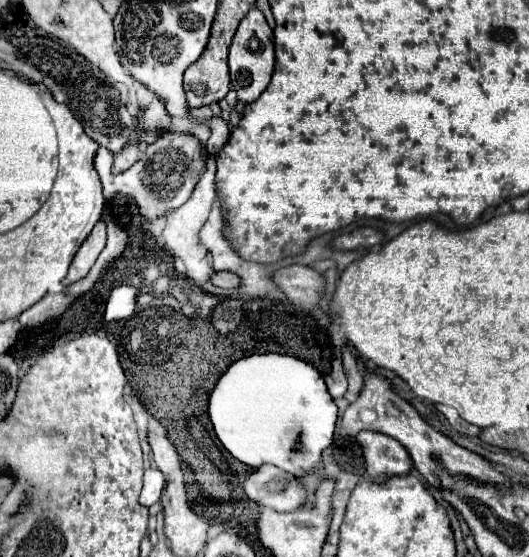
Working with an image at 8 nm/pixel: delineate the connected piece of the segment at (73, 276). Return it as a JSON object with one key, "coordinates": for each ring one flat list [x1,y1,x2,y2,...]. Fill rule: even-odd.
{"coordinates":[[98,221,96,227,92,229,92,233,88,235,88,239,78,249,78,253,76,253,72,265,70,265,70,271,68,271,68,275,64,277,62,283,68,287,68,285,76,283,78,279,82,279,92,269,92,265,96,263,104,245,106,245,106,223]]}

